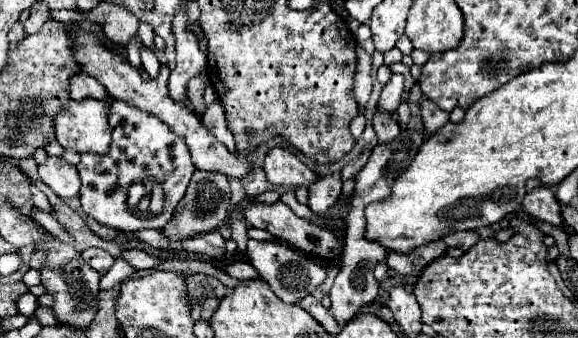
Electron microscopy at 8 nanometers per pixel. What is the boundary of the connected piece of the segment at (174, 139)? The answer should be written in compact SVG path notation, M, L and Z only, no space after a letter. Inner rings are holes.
M115 100L111 104L109 122L113 128L113 140L111 140L109 152L105 156L85 152L81 154L81 162L77 164L77 170L81 176L79 200L83 206L83 212L95 218L97 222L123 232L135 232L143 228L163 228L171 220L179 200L185 196L189 180L195 172L185 140L175 132L171 132L171 128L157 116L143 112L123 100ZM147 178L153 178L163 186L165 208L163 208L163 214L141 218L139 214L133 214L129 210L127 190L135 180L147 180Z

